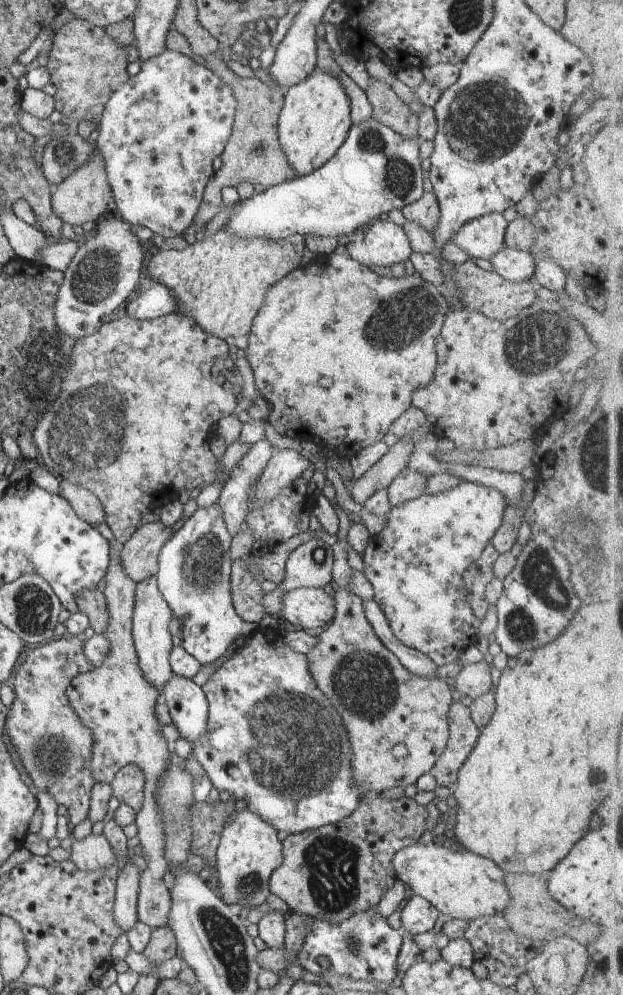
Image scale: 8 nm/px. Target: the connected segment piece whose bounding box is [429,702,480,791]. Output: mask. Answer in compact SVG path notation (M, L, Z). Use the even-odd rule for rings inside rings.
M461 702L452 703L448 710L449 738L444 752L430 774L441 788L453 790L460 767L472 752L480 729L474 724L471 710Z

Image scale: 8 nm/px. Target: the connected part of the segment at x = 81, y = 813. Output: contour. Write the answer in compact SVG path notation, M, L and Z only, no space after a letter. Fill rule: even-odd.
M66 635L34 646L28 652L28 656L24 658L24 664L20 666L20 670L14 678L15 698L14 703L9 707L5 725L5 733L10 736L12 745L22 761L22 770L26 770L38 790L48 792L58 805L65 806L69 810L67 818L75 826L83 822L89 815L91 791L95 784L89 766L93 737L90 730L81 724L67 698L70 682L79 673L90 671L96 667L92 666L85 658L83 644L84 642L78 640L77 637Z

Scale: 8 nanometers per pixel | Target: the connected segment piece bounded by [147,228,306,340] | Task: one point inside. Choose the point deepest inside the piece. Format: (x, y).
(221, 282)

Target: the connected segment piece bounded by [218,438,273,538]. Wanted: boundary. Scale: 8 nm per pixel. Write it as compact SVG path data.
M264 438L252 443L242 462L237 463L220 494L219 510L231 538L244 528L250 508L250 488L258 482L272 457L273 446Z

